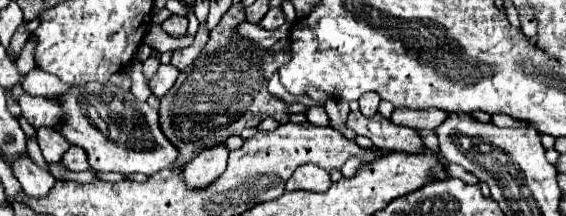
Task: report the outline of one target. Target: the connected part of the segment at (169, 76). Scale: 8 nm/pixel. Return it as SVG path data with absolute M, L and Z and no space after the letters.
M160 65L158 71L150 77L148 87L156 97L164 97L166 91L174 85L176 77L178 77L178 69L174 65Z

